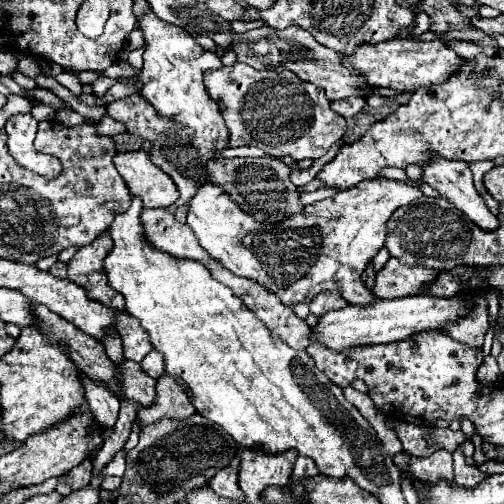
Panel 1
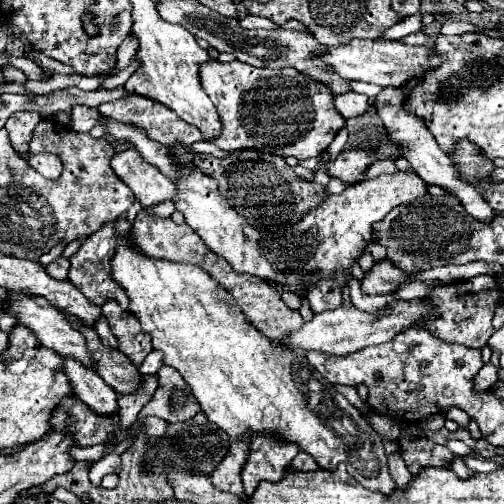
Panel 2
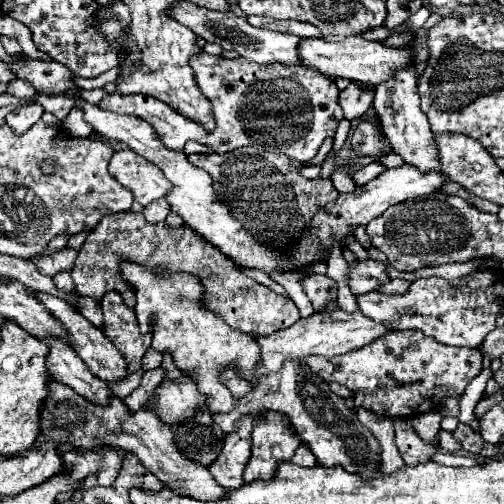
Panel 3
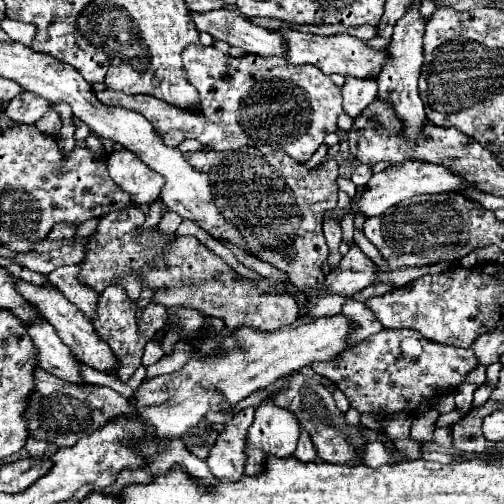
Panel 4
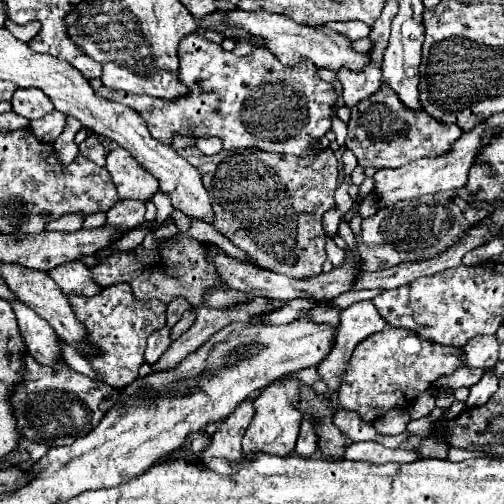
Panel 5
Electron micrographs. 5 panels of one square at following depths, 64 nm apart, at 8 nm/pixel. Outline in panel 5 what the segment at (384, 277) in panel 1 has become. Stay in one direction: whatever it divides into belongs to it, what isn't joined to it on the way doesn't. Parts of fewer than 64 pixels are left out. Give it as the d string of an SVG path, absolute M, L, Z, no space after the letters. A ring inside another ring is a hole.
M204 244L204 252L208 256L208 262L216 266L216 272L220 276L220 280L224 280L226 286L234 288L234 290L242 290L246 292L250 298L254 296L266 296L272 300L290 300L290 298L310 298L310 300L334 300L336 296L340 296L342 292L350 290L354 276L360 272L358 264L352 264L352 258L346 258L342 266L332 268L328 274L318 274L312 278L288 278L284 274L254 266L250 262L238 260L230 254L226 254L222 248L218 248L216 244Z

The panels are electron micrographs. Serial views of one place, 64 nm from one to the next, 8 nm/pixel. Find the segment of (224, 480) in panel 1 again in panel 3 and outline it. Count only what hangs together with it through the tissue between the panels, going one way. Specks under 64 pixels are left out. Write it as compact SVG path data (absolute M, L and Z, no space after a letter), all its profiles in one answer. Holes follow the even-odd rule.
M242 416L236 420L236 430L224 436L222 452L210 464L210 472L222 488L238 488L242 484L242 472L250 458L252 422L252 416Z

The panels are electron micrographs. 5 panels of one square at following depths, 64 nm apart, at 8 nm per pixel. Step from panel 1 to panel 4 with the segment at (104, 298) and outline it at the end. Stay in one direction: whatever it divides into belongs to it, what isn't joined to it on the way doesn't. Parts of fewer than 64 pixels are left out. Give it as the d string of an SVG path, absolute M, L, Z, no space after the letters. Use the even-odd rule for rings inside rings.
M134 204L102 216L98 230L88 244L86 258L80 264L80 282L92 286L96 292L102 292L112 284L120 284L134 302L140 300L140 290L144 286L154 286L154 302L160 302L166 308L180 304L218 316L226 322L228 330L242 324L260 330L276 330L298 318L298 306L292 296L268 296L256 292L256 286L250 282L234 282L236 272L214 252L202 246L198 238L158 233L150 240L150 231L159 231L157 227L139 235L138 226L144 218L144 212Z

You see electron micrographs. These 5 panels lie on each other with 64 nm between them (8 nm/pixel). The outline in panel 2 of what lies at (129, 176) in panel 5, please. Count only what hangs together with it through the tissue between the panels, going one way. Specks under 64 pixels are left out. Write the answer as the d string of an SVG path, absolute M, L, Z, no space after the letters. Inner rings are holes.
M134 148L114 154L112 170L134 192L136 200L144 208L170 200L176 194L176 186L162 176L156 166L148 164Z

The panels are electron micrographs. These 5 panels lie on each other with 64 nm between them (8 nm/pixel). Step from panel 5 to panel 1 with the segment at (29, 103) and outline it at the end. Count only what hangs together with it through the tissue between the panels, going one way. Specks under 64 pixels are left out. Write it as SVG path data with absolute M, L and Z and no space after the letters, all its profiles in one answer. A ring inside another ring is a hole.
M16 114L6 122L6 134L8 134L8 150L18 160L20 166L46 176L54 178L60 176L62 164L54 156L42 156L34 150L32 142L36 136L38 120L32 114Z

